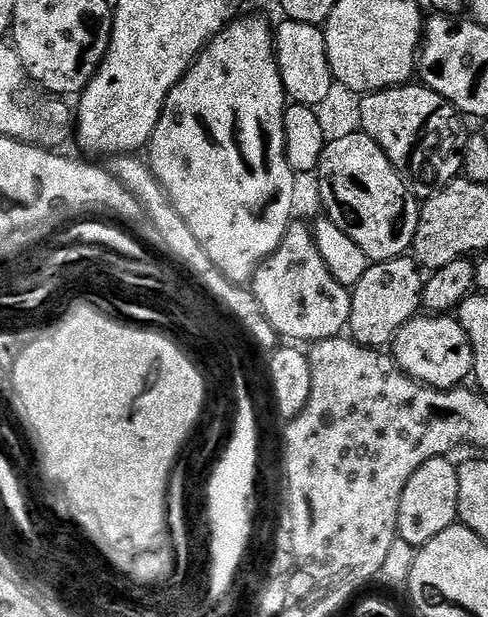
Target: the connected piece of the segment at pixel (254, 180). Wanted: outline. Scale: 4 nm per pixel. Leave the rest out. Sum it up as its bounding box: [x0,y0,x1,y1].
[148,17,296,285]

